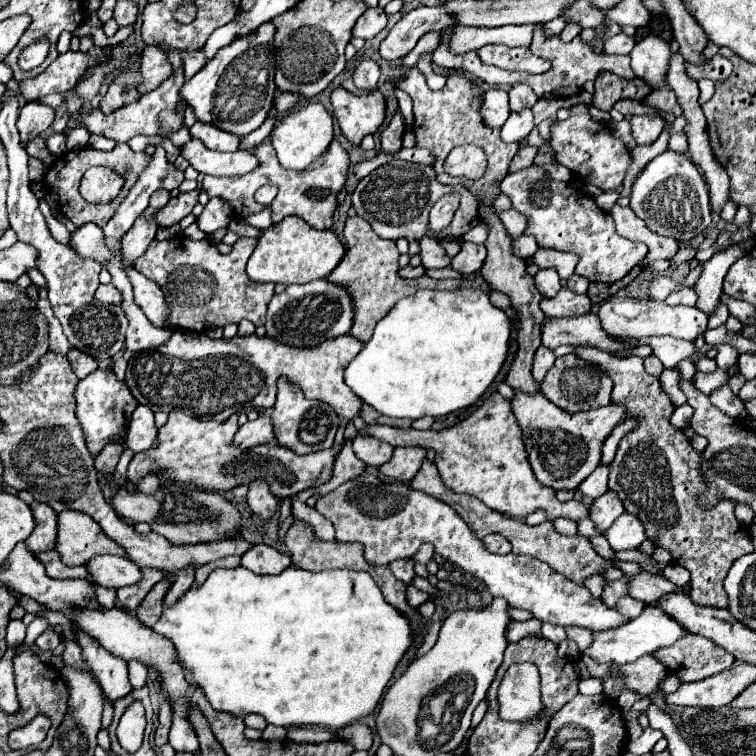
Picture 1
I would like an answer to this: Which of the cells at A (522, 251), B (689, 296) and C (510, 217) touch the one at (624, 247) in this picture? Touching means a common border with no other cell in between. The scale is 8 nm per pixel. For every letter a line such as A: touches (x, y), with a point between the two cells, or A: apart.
A: touches (534, 237)
B: apart
C: touches (524, 215)

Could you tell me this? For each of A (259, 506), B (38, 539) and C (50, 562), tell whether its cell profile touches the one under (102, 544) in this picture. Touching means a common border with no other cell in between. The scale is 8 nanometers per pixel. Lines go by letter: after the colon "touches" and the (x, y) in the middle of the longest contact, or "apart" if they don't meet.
A: apart
B: touches (56, 532)
C: touches (65, 563)

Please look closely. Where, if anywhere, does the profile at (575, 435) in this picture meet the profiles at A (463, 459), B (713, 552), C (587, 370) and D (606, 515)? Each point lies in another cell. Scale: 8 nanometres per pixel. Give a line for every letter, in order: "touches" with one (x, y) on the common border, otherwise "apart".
A: touches (526, 451)
B: touches (623, 404)
C: touches (571, 411)
D: apart

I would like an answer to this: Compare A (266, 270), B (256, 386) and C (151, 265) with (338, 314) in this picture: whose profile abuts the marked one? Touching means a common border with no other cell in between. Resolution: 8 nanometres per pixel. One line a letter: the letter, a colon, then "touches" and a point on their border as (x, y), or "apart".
A: touches (306, 282)
B: touches (303, 347)
C: touches (267, 308)

